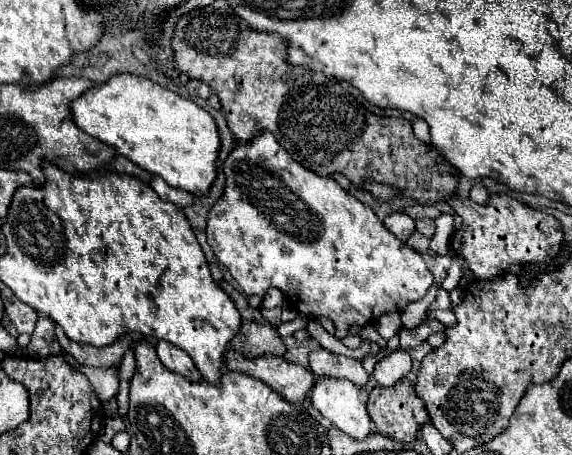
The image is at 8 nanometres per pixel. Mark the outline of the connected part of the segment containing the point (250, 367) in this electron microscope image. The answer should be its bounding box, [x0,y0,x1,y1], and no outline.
[226,350,316,404]

